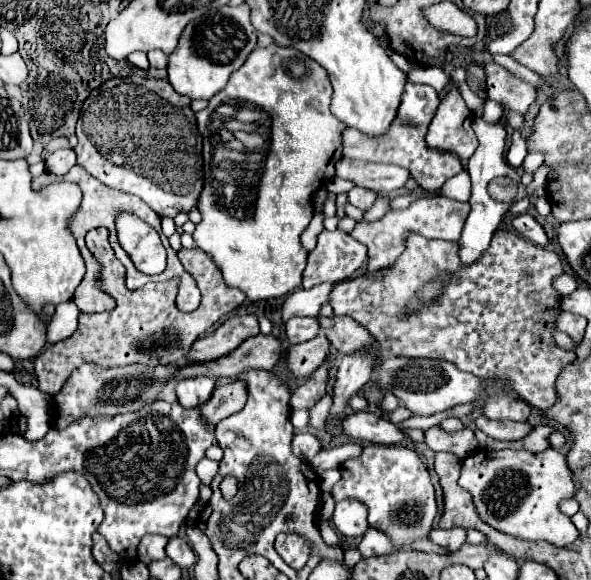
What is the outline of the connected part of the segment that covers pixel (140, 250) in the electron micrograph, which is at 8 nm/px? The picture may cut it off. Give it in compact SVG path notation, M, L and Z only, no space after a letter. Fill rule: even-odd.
M122 213L116 221L118 239L132 257L136 269L146 275L156 275L166 269L166 249L160 235L142 219Z

